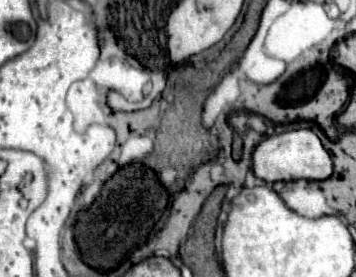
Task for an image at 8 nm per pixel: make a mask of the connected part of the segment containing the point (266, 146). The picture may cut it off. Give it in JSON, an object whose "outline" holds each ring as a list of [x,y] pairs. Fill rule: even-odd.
{"outline":[[[310,129],[286,131],[262,139],[252,153],[252,171],[258,179],[266,183],[274,181],[296,181],[296,179],[328,179],[332,175],[332,159],[322,147],[320,139]]]}

